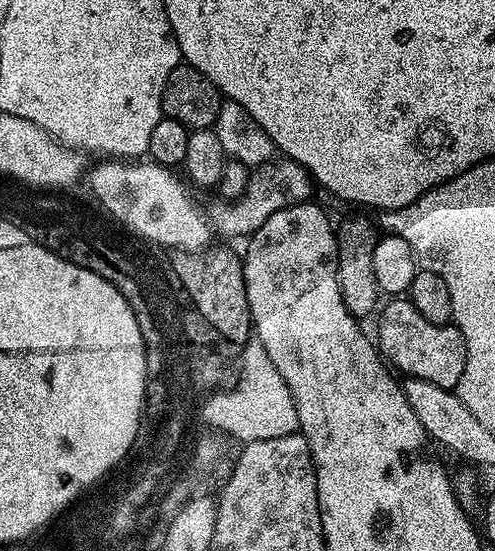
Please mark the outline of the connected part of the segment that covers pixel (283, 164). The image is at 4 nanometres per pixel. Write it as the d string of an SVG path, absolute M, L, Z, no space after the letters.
M287 157L277 158L251 172L245 191L237 199L217 201L212 208L207 208L208 222L217 236L228 241L243 240L251 237L274 213L293 207L296 203L309 202L313 198L312 187L314 188L314 180L303 165Z

